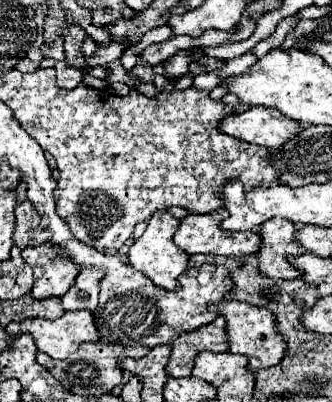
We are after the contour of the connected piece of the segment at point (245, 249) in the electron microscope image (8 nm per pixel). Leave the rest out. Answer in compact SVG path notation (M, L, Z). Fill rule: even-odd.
M224 208L210 212L210 214L192 214L188 212L186 218L180 220L180 226L174 234L174 242L186 254L220 254L220 256L246 256L254 254L260 248L260 236L256 232L224 232L220 230L220 222L228 216Z

